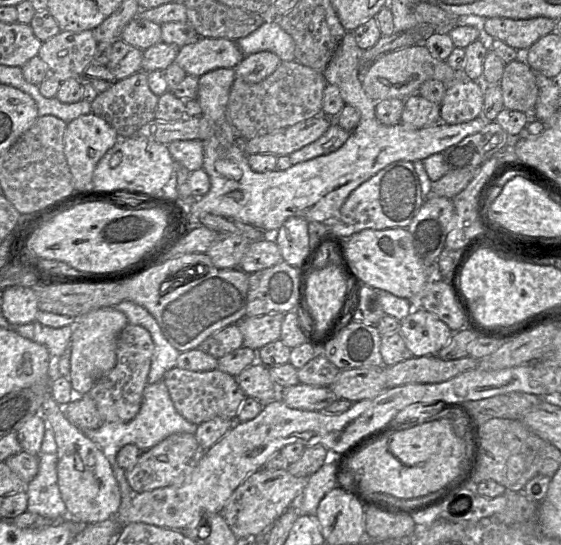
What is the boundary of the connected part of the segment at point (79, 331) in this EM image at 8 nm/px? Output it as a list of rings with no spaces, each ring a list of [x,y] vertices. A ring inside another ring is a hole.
[[[114,307],[96,309],[77,318],[70,341],[70,382],[75,396],[87,394],[99,379],[114,368],[118,337],[127,324],[125,314]]]

